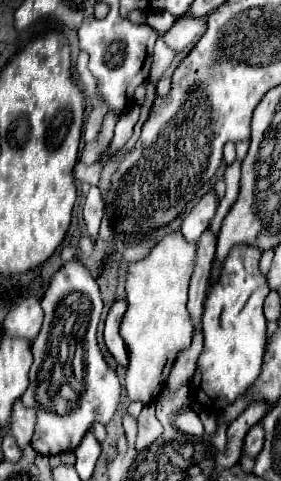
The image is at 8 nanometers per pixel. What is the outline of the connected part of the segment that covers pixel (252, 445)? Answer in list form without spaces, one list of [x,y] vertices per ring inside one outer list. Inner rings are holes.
[[[255,424],[255,426],[251,428],[251,432],[247,432],[247,436],[245,436],[243,454],[241,454],[241,456],[255,458],[255,456],[261,452],[261,448],[263,448],[263,440],[265,440],[263,426],[261,426],[261,424]]]

